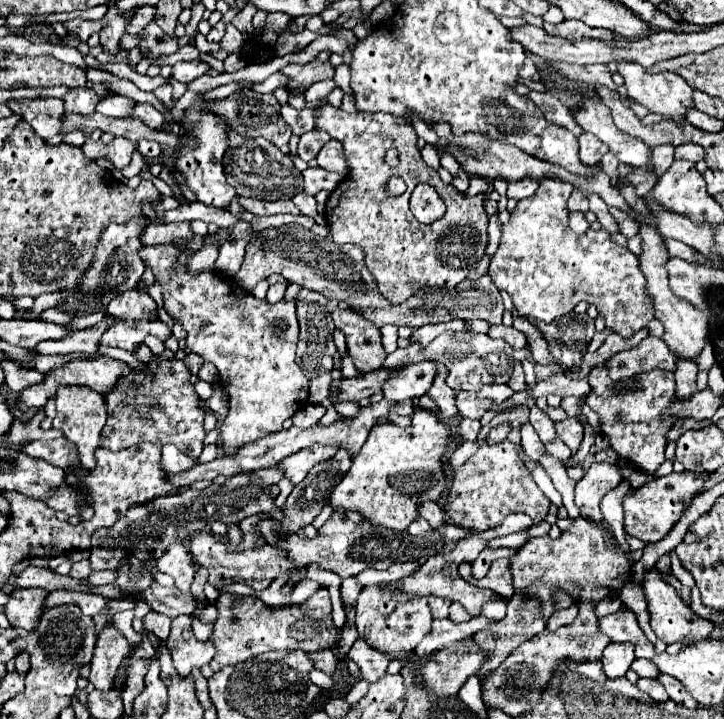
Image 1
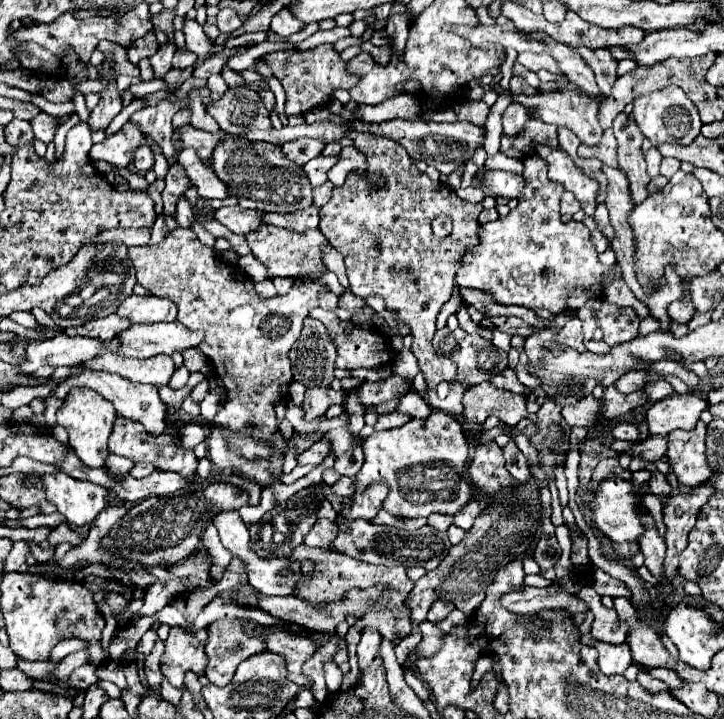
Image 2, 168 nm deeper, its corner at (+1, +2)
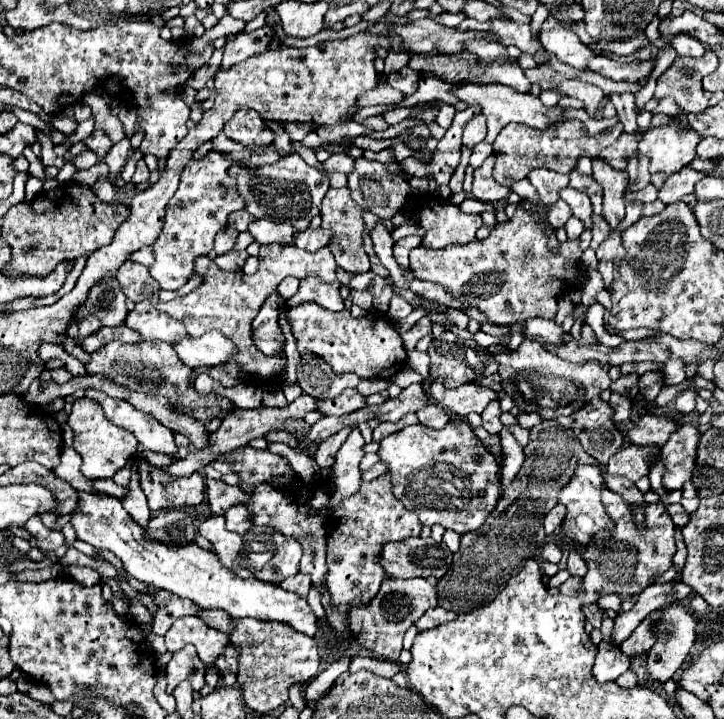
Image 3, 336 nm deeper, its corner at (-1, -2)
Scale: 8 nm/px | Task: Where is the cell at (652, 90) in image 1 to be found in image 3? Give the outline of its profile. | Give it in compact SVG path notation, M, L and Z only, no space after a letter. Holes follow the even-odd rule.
M675 117L675 125L657 127L641 135L639 151L649 157L649 173L677 173L685 165L695 159L695 147L701 141L701 135L695 135L691 127L687 133L679 129L679 125L687 125L685 117Z

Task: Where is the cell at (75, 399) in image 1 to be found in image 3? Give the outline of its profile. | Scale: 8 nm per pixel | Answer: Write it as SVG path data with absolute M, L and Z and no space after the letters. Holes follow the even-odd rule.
M87 397L85 399L75 399L73 401L73 411L71 411L67 423L75 433L73 449L83 459L81 473L87 479L109 479L109 477L113 477L139 451L137 439L129 431L123 431L121 427L115 427L109 419L105 419L103 409L93 399L87 399Z

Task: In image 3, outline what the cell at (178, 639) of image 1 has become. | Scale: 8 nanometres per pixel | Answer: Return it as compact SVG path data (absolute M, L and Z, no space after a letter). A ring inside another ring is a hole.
M187 645L185 649L173 653L173 659L167 665L167 693L173 693L173 689L183 681L189 679L195 671L203 673L203 661L199 659L193 645Z

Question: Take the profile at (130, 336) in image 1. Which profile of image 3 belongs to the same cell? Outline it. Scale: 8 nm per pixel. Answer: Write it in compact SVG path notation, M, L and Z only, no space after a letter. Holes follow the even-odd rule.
M209 331L201 339L181 339L173 345L181 361L189 367L217 367L237 353L233 341L229 341L221 331Z

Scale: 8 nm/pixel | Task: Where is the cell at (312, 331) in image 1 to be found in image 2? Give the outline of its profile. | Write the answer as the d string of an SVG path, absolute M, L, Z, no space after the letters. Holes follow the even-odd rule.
M307 317L301 337L291 349L293 379L305 387L329 387L333 381L337 347L321 325L321 321Z

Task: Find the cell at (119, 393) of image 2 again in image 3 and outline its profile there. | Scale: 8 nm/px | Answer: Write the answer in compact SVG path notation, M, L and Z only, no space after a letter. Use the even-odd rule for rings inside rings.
M87 389L85 395L91 397L93 401L97 401L103 407L103 411L107 413L107 419L111 423L131 431L137 437L137 441L143 449L157 451L157 453L169 455L173 459L177 457L177 445L173 441L173 431L163 427L157 419L149 417L147 413L141 413L141 411L133 409L127 401L111 399L101 391Z

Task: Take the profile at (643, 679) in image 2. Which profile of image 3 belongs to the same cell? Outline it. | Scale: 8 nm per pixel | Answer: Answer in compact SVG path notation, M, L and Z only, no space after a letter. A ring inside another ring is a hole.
M677 603L663 609L661 619L659 623L655 623L655 629L653 629L653 633L657 635L657 641L651 647L651 651L647 651L647 671L651 673L653 681L657 683L669 681L675 675L675 671L683 665L683 661L691 653L691 647L697 639L697 625L699 625L699 617L691 613L689 607L683 607Z

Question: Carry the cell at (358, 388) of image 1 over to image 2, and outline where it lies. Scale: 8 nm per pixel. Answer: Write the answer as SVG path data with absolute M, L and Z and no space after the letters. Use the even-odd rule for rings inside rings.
M321 387L321 389L307 389L305 393L305 419L311 421L319 415L323 415L331 405L341 403L345 397L345 391L339 389L335 391L333 387Z

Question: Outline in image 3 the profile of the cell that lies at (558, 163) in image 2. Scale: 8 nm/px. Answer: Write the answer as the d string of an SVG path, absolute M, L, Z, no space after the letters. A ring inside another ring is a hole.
M565 187L565 189L559 193L559 197L571 207L573 217L581 219L585 229L591 229L593 207L591 207L591 201L587 199L587 195L579 195L579 191L575 191L575 189L571 189L571 187Z

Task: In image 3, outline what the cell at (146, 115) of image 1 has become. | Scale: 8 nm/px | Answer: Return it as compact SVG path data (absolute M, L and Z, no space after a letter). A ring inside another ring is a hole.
M123 139L123 141L119 141L119 143L113 143L113 145L111 145L111 149L109 149L107 157L105 157L105 163L107 163L107 167L109 167L111 177L117 177L117 175L119 175L119 171L121 171L121 169L123 169L123 165L127 163L129 155L131 155L129 139Z

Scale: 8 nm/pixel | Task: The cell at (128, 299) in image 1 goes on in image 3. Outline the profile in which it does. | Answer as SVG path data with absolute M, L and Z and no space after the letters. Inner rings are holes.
M141 301L135 305L135 309L127 315L125 325L133 331L137 331L145 341L165 341L165 343L177 343L181 337L187 337L187 331L183 323L177 319L171 319L167 313L157 311L149 301Z

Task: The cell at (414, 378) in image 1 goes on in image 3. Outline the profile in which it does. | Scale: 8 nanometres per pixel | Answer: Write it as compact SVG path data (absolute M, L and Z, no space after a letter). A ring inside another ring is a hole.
M345 389L337 399L321 399L315 407L315 411L319 411L325 417L341 417L347 415L351 411L357 411L365 405L365 397L359 395L355 389Z

